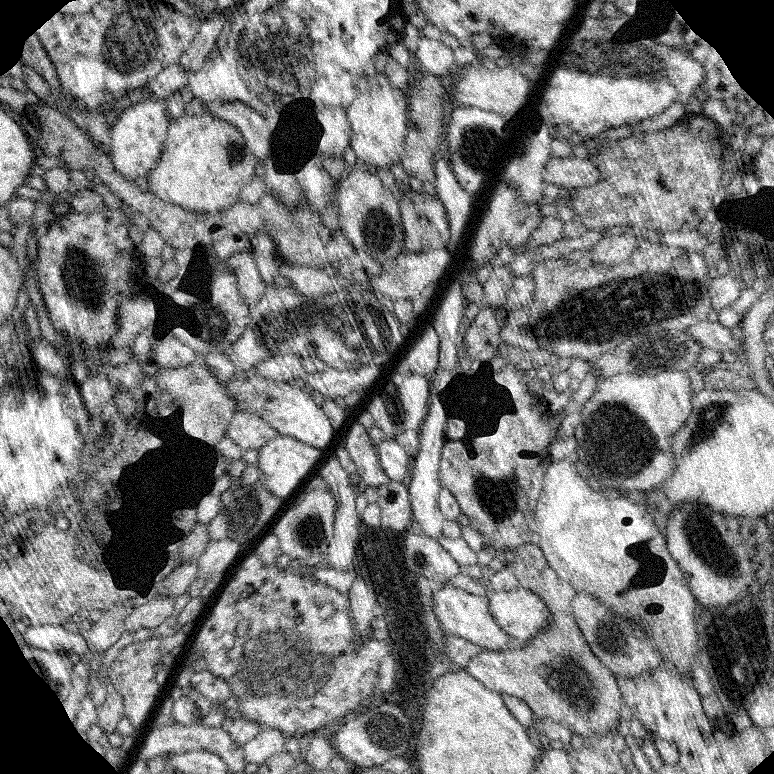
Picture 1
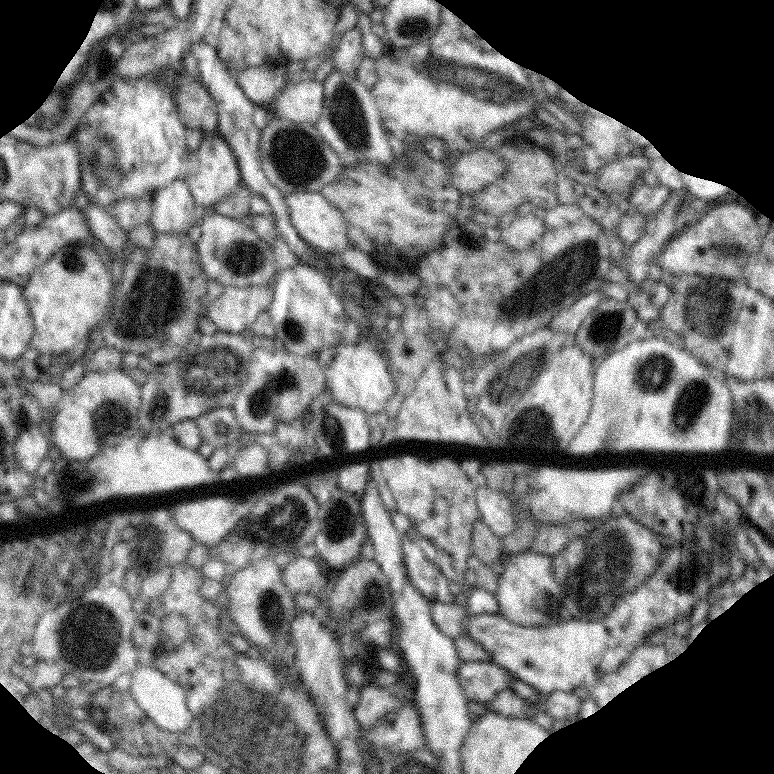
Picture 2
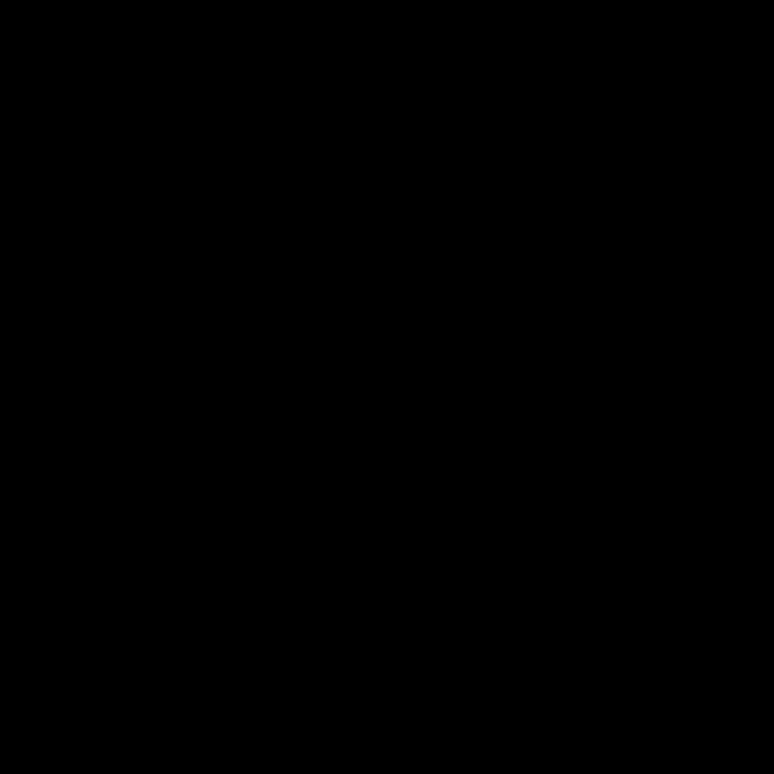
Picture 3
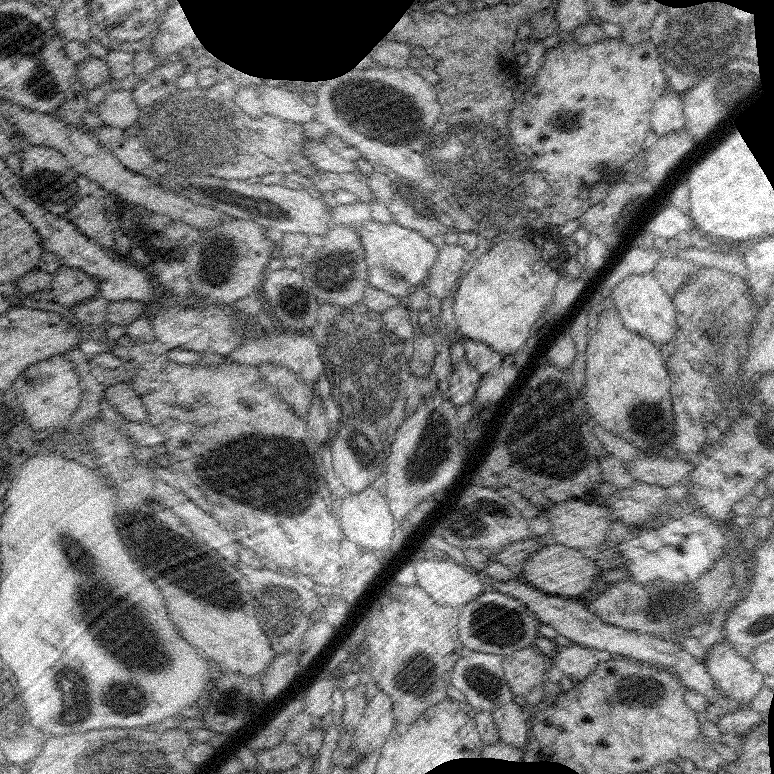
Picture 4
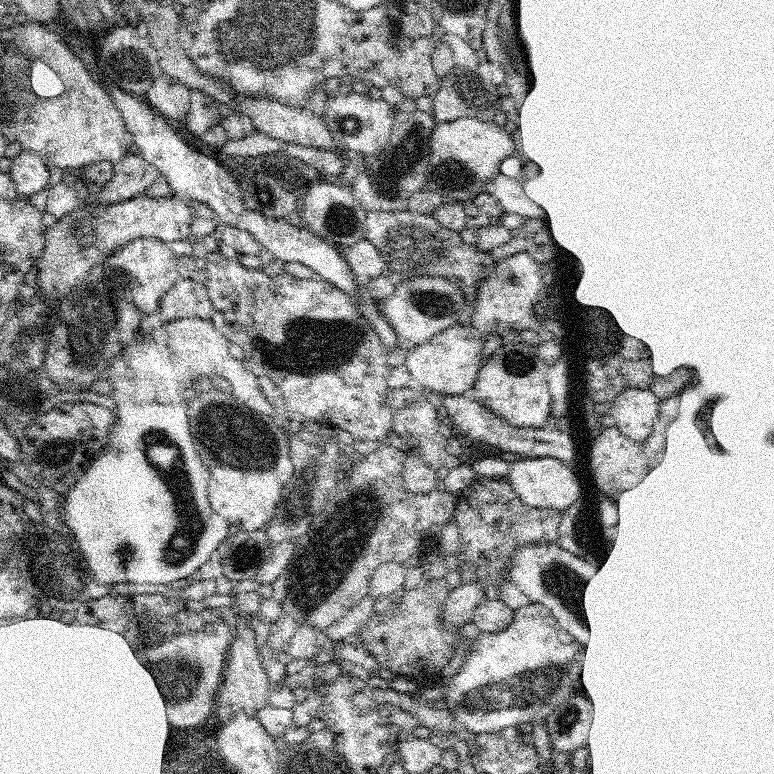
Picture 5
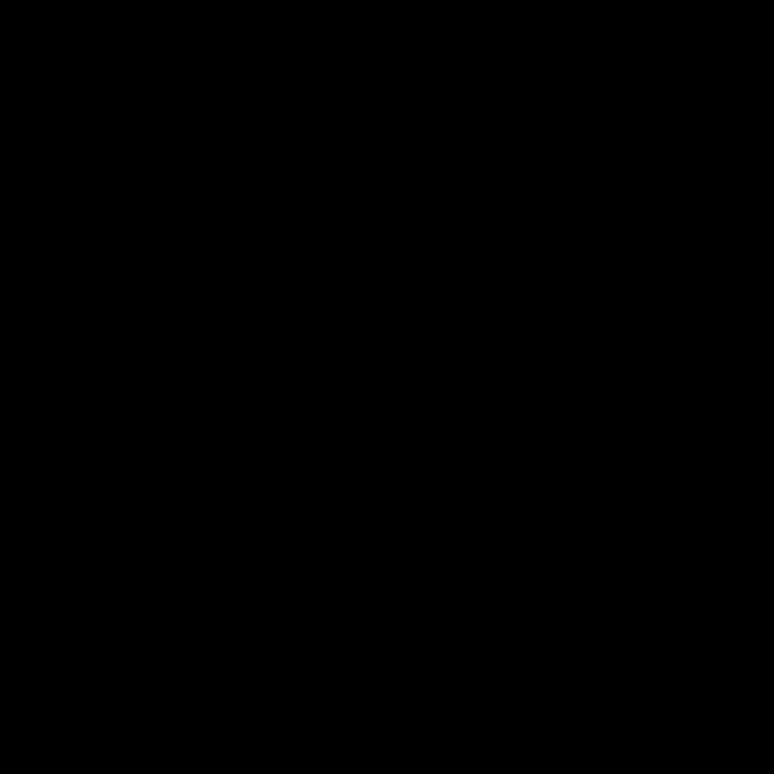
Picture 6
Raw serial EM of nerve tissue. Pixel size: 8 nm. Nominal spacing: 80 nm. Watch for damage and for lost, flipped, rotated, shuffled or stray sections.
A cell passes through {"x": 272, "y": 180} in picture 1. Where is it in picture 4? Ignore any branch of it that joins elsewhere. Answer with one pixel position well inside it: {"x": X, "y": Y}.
{"x": 658, "y": 471}

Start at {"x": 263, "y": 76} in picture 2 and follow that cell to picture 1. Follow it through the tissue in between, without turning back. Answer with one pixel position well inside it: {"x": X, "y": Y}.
{"x": 435, "y": 55}

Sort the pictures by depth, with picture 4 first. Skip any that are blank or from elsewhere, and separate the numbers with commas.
4, 2, 5, 1

